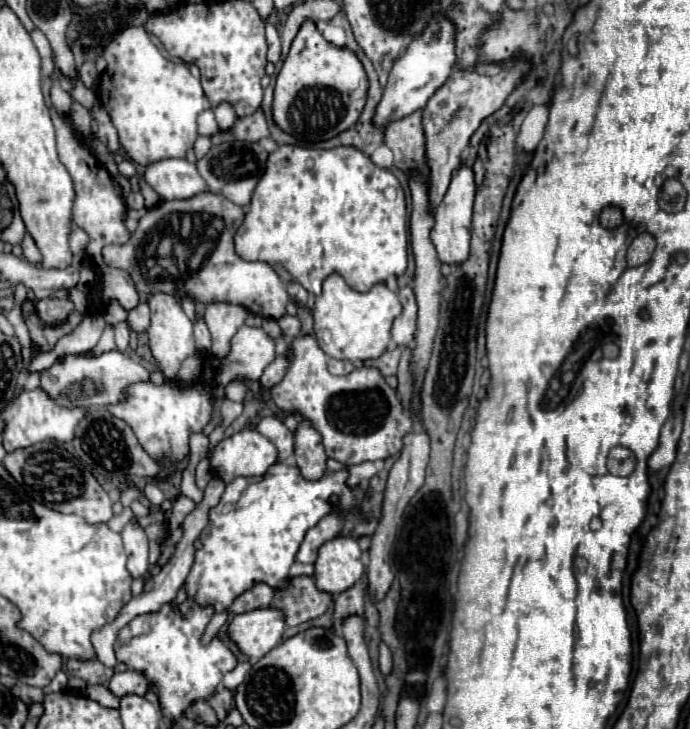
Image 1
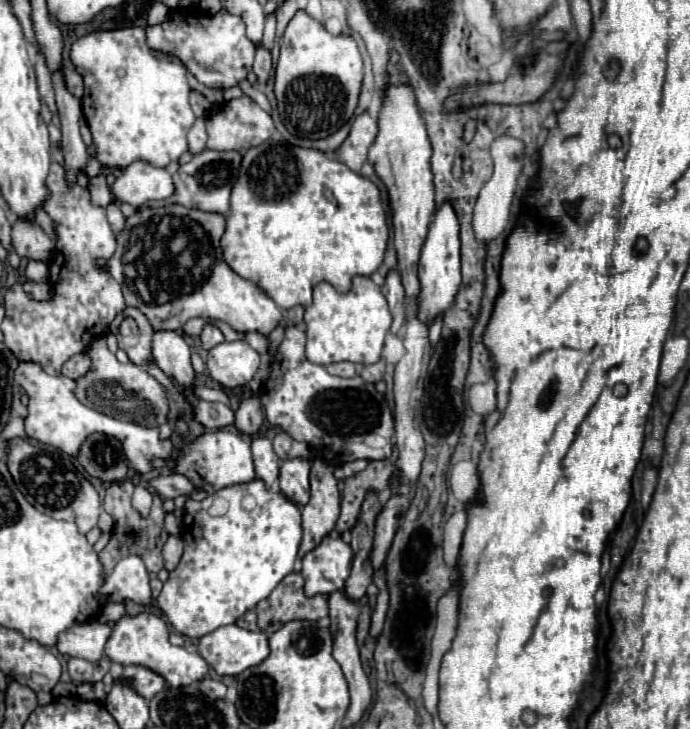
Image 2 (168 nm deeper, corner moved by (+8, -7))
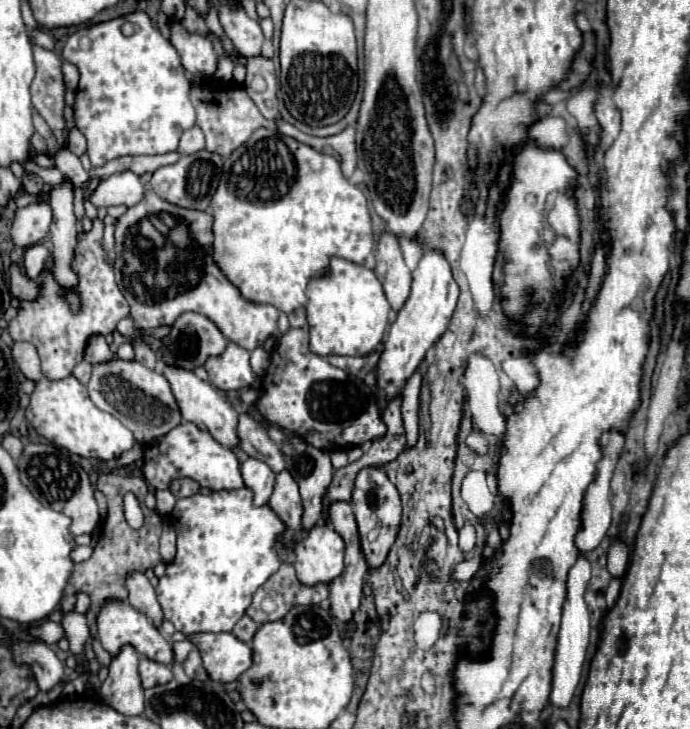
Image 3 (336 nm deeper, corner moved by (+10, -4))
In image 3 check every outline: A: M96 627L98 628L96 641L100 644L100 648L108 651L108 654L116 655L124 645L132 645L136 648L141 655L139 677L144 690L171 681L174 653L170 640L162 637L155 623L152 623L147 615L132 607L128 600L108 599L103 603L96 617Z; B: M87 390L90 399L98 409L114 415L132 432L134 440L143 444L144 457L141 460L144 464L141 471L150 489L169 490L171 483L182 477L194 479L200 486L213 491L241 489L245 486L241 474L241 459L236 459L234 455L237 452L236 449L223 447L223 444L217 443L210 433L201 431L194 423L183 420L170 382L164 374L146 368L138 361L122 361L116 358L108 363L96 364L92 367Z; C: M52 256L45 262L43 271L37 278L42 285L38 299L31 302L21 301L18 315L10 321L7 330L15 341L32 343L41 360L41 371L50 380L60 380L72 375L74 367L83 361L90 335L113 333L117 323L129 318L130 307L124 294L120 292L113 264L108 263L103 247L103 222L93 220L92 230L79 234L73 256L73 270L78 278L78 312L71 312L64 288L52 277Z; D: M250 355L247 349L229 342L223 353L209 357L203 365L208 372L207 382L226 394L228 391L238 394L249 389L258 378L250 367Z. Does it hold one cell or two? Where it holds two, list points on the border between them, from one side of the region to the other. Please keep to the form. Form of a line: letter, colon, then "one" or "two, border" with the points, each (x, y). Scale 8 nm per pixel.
A: two, border (141, 657), (144, 655), (159, 662), (170, 664)
B: two, border (184, 421), (159, 437), (143, 444)
C: one
D: one

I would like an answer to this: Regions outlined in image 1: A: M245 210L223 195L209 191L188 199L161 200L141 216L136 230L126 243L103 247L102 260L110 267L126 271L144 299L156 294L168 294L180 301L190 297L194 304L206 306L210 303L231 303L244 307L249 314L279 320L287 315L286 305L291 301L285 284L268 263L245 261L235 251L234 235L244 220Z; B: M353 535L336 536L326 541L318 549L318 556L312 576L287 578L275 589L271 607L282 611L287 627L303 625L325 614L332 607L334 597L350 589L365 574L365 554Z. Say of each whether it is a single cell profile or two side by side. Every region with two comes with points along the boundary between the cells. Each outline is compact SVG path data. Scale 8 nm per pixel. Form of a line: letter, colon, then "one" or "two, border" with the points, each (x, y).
A: one
B: two, border (313, 577), (314, 583), (333, 597)

